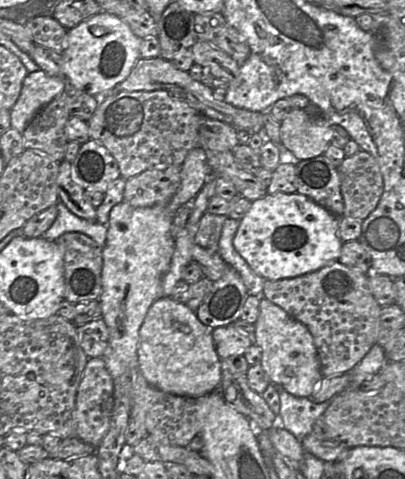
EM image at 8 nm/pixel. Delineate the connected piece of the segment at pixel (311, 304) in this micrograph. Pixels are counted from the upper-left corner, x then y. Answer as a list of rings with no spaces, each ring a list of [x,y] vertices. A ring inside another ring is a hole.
[[[339,261],[301,276],[266,280],[262,297],[308,328],[317,348],[323,377],[350,372],[377,343],[382,306],[370,292],[368,275]]]

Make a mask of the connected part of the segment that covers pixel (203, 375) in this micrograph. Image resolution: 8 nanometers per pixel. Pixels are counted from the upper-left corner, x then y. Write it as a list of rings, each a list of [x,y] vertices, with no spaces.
[[[160,297],[150,306],[140,328],[137,349],[138,369],[154,388],[166,393],[200,397],[219,388],[222,381],[221,359],[212,337],[211,328],[205,326],[187,305],[178,303],[172,297]]]

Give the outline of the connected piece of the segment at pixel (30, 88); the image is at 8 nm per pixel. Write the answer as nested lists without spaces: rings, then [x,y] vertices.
[[[42,69],[29,72],[20,96],[10,110],[11,127],[22,134],[35,115],[67,89],[71,88],[62,76],[51,76]]]

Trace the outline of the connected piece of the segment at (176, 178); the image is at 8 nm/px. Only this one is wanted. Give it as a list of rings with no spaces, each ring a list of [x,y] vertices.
[[[181,168],[150,169],[128,178],[123,201],[133,207],[151,207],[168,201],[179,187]]]

